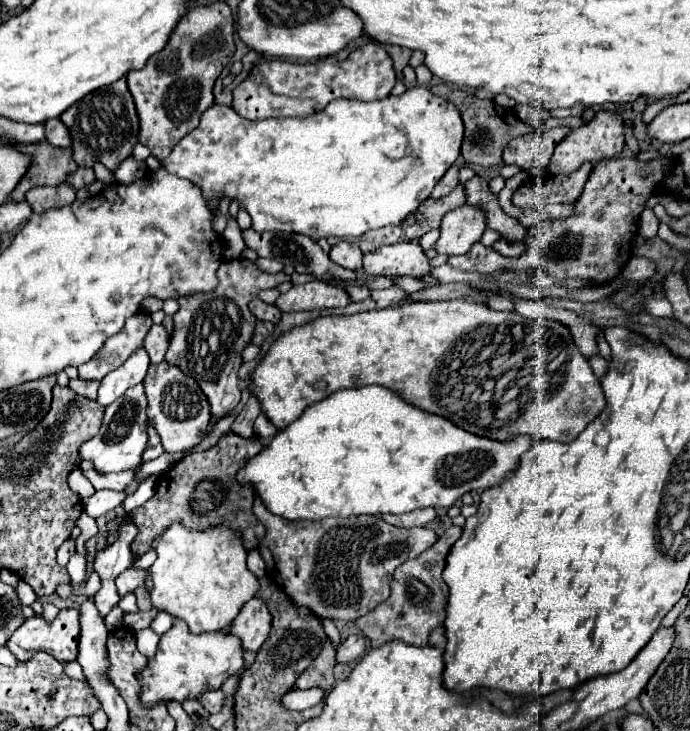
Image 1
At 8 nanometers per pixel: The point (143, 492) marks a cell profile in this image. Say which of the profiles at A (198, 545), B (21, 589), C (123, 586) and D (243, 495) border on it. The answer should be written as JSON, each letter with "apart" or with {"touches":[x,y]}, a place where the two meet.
{"A":"apart","B":"apart","C":"apart","D":{"touches":[143,504]}}

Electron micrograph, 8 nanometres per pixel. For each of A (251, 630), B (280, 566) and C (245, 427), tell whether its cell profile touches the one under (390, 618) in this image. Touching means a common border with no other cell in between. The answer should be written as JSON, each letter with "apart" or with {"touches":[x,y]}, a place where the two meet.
{"A":"apart","B":{"touches":[391,579]},"C":"apart"}

